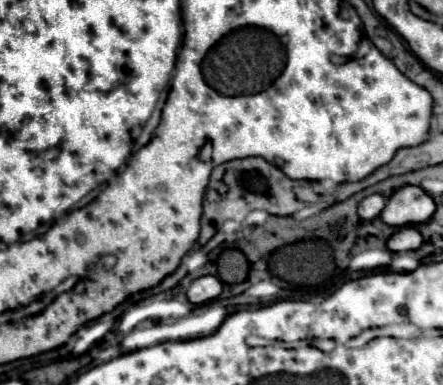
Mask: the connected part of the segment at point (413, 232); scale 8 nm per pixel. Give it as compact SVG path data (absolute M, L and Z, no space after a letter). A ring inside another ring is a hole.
M403 226L387 240L387 246L393 252L403 252L403 250L417 250L421 246L421 242L423 242L423 236L417 228Z

